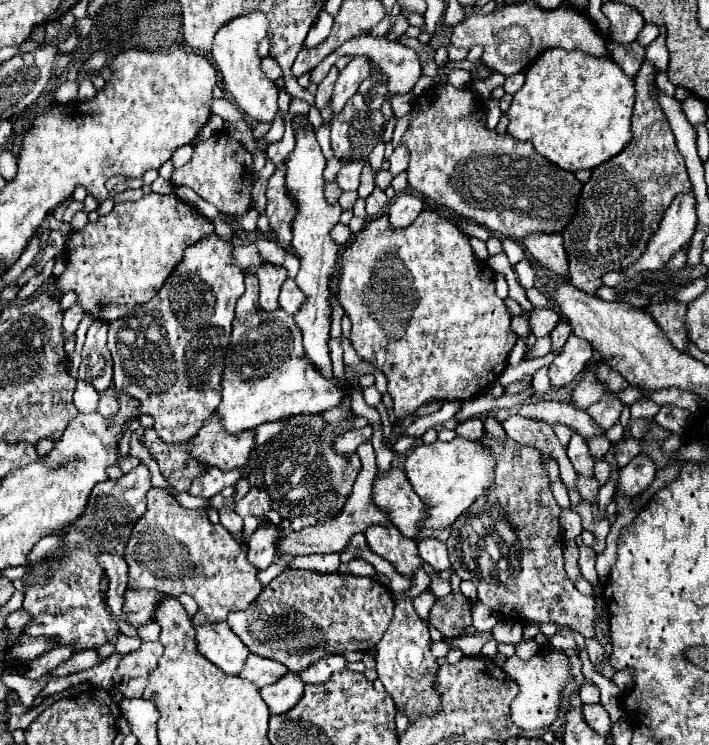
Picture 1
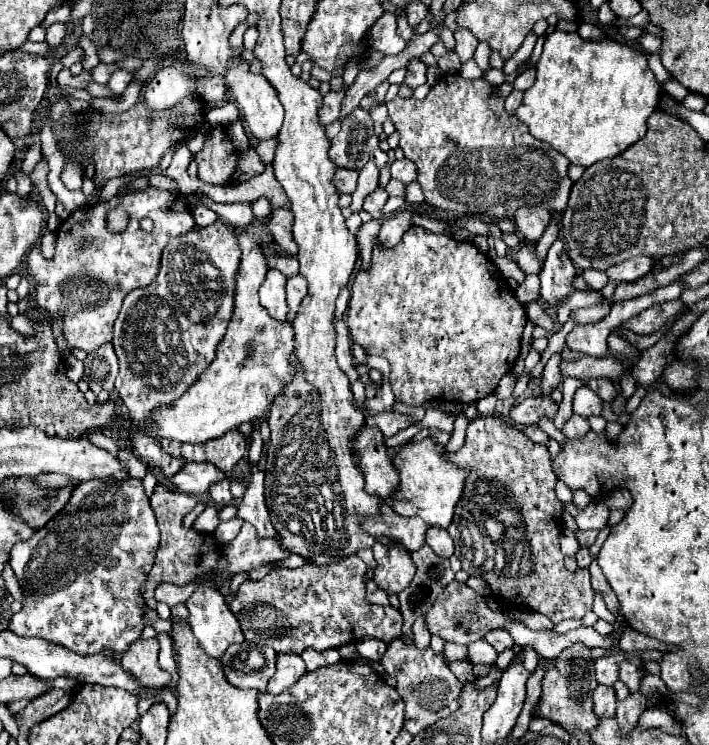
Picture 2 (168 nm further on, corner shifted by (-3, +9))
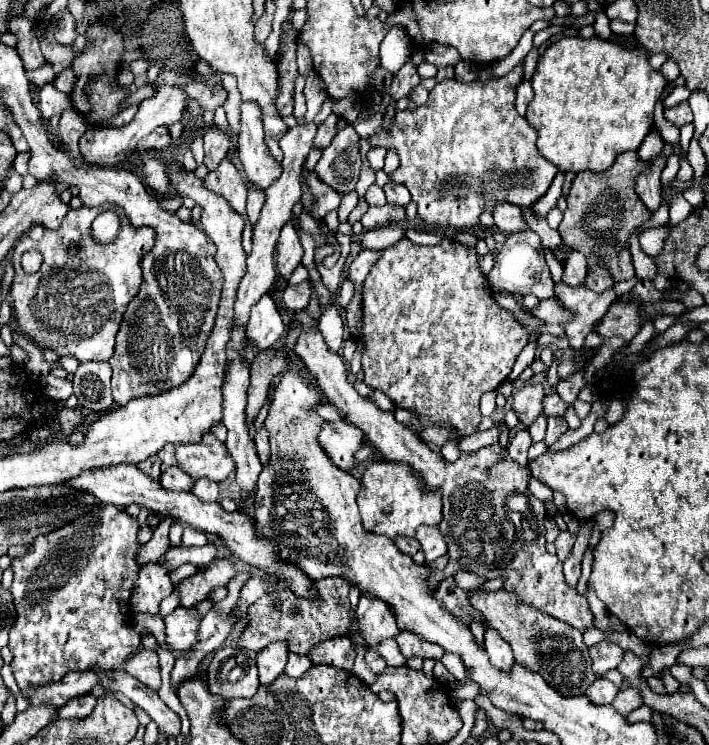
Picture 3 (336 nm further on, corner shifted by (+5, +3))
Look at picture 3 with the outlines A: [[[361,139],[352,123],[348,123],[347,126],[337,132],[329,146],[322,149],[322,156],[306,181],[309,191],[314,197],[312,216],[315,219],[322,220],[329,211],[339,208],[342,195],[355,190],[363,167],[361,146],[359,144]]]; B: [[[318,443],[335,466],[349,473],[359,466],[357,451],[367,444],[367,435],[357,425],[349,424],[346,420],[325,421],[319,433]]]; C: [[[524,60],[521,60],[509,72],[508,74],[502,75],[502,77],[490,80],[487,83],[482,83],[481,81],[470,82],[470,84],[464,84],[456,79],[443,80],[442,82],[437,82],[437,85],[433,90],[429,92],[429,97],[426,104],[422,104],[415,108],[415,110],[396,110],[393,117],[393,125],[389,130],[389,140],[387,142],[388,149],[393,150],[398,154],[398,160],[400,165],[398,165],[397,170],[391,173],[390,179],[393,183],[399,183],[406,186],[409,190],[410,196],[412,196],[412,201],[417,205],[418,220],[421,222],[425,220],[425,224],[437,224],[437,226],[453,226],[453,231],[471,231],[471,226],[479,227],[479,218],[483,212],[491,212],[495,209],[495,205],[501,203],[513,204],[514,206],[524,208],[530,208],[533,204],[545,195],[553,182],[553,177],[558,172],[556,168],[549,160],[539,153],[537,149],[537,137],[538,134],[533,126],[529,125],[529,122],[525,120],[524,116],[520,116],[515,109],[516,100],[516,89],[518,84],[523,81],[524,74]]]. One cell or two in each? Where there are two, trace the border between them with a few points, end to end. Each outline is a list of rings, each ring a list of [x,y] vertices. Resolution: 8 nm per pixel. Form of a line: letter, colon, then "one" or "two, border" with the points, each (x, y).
A: two, border (314, 170), (323, 182), (341, 195)
B: one
C: one

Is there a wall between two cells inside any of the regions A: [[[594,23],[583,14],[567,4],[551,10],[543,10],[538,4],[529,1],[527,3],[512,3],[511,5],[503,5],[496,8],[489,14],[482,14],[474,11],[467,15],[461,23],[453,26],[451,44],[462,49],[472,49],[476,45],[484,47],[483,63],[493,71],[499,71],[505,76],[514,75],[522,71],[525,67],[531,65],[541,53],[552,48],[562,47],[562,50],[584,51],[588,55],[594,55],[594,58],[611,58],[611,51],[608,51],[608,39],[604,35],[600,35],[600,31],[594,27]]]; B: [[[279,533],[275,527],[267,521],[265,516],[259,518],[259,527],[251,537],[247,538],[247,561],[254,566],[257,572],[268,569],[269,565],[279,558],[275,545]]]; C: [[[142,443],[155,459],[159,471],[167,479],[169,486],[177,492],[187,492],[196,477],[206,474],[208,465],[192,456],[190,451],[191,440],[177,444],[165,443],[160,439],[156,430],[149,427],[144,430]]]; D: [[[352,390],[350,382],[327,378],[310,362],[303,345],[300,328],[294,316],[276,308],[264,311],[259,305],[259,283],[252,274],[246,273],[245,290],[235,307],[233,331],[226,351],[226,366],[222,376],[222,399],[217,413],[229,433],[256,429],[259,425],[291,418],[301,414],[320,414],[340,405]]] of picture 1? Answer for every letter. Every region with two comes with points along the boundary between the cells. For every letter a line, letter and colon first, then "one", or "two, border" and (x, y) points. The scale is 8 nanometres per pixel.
A: one
B: one
C: one
D: one

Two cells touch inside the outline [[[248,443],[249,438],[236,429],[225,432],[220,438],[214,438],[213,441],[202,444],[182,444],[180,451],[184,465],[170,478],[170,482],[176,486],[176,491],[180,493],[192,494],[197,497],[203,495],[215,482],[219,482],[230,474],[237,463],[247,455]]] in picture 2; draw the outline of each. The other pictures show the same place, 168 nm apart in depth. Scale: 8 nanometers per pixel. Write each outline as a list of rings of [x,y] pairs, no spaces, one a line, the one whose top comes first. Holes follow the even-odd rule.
[[[229,430],[220,438],[202,444],[182,444],[182,459],[187,462],[208,462],[227,475],[248,453],[249,438],[242,432]]]
[[[184,461],[181,470],[170,478],[170,482],[176,486],[176,491],[198,497],[207,493],[209,487],[226,476],[226,473],[222,473],[216,466],[208,462]]]

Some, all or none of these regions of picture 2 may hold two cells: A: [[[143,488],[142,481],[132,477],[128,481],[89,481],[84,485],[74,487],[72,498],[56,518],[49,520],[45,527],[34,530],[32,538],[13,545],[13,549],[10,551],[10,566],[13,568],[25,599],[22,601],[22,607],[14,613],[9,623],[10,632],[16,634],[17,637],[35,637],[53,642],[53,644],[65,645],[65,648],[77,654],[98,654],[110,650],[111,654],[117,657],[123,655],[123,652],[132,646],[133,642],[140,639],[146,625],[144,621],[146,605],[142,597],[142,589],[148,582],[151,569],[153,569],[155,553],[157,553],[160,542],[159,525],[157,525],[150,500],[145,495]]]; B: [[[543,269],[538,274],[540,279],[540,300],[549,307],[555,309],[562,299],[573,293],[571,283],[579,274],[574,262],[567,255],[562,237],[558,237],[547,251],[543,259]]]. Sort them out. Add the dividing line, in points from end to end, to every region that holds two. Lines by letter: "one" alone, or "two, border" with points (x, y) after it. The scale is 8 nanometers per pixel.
A: one
B: one

